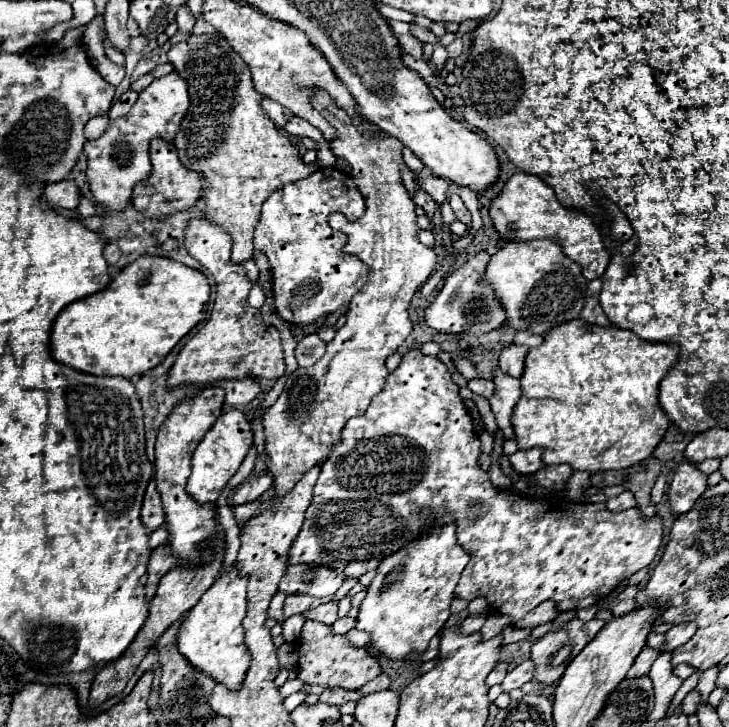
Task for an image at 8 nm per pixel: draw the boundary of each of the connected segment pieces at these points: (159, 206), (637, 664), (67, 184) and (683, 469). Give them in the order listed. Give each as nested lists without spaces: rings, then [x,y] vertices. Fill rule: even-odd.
[[[154,138],[152,140],[152,144],[150,144],[150,156],[152,156],[152,172],[150,172],[150,176],[146,180],[142,180],[140,184],[136,184],[134,194],[132,194],[134,206],[140,212],[144,212],[146,216],[152,216],[152,218],[158,218],[158,220],[170,216],[172,212],[190,208],[200,198],[202,176],[198,172],[186,170],[180,164],[178,156],[176,156],[174,144],[166,142],[162,138]]]
[[[644,646],[644,648],[642,648],[642,652],[638,654],[638,658],[634,660],[632,668],[628,670],[628,676],[630,676],[630,678],[636,678],[636,676],[644,676],[644,674],[648,674],[650,666],[654,664],[654,660],[656,660],[658,656],[660,656],[660,652],[658,652],[658,650],[652,650],[652,648]]]
[[[62,180],[62,182],[54,182],[54,184],[46,184],[44,188],[44,198],[48,200],[48,204],[56,204],[68,210],[76,210],[80,204],[80,188],[74,180]]]
[[[682,462],[672,478],[668,498],[676,516],[688,512],[696,498],[708,488],[708,476],[692,462]]]

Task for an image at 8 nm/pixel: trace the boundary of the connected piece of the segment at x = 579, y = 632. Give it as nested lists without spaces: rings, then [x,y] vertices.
[[[574,618],[566,626],[538,638],[530,648],[530,658],[536,664],[536,680],[544,680],[544,684],[556,684],[562,678],[566,666],[572,662],[572,658],[598,634],[602,624],[604,624],[604,620],[596,620],[596,618],[590,622],[582,622],[582,620]]]

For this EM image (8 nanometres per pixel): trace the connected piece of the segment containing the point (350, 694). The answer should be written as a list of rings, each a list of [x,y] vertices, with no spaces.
[[[326,688],[322,694],[320,694],[320,702],[324,704],[330,704],[330,706],[342,706],[344,702],[348,700],[354,700],[358,702],[364,694],[360,690],[342,690],[342,688]]]

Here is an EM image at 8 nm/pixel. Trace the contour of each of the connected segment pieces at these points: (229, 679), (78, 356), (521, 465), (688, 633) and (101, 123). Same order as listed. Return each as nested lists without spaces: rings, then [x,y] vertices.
[[[236,568],[220,576],[186,614],[186,622],[178,632],[180,654],[196,670],[212,676],[212,680],[224,684],[228,690],[238,690],[242,686],[250,666],[250,652],[244,644],[244,628],[240,626],[246,612],[246,584],[242,576],[236,576]]]
[[[142,256],[126,266],[106,290],[68,304],[54,320],[52,358],[92,376],[142,376],[156,368],[198,322],[206,318],[208,278],[176,260]]]
[[[532,448],[532,450],[518,450],[510,456],[510,464],[516,472],[520,474],[536,474],[538,470],[544,468],[544,462],[542,462],[542,452],[540,448]]]
[[[694,622],[672,626],[672,628],[664,634],[664,636],[666,636],[666,648],[672,652],[674,648],[686,644],[686,642],[692,638],[694,632],[696,632],[696,624],[694,624]]]
[[[92,118],[92,120],[86,124],[86,138],[92,140],[92,138],[102,136],[102,132],[104,132],[106,126],[108,126],[108,118]]]

